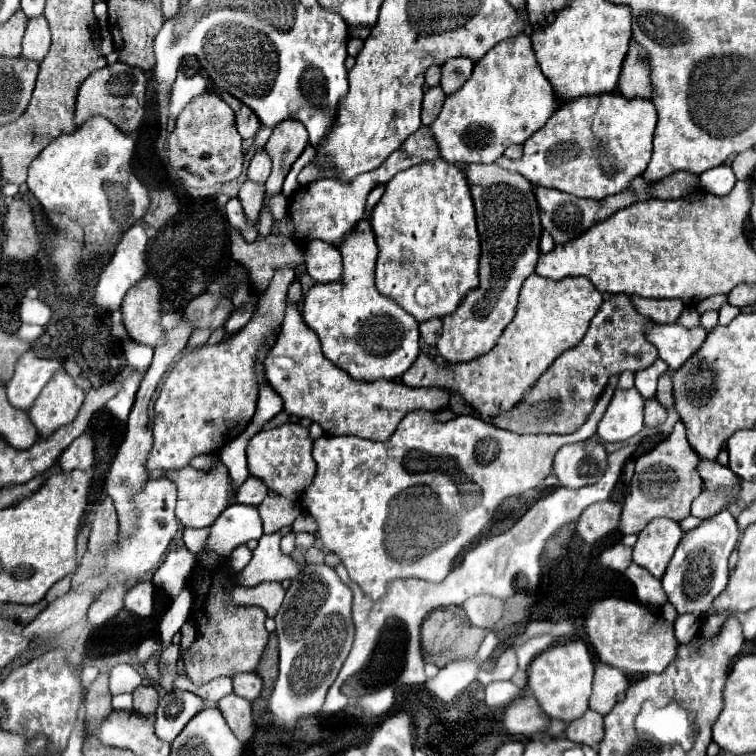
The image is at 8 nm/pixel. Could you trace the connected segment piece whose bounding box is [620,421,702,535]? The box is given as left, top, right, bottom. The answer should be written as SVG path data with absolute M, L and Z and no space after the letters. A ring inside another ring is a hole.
M678 421L668 439L656 445L650 453L636 459L636 473L630 483L630 495L624 501L620 531L638 535L646 523L656 517L668 517L682 521L690 515L690 505L702 493L702 477L698 473L698 453L690 447L684 431L684 423Z

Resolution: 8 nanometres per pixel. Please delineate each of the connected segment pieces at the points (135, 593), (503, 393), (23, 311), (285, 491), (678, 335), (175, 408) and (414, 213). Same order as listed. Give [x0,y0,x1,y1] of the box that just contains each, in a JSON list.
[[124,581,154,617],[402,275,602,419],[20,299,52,325],[248,423,316,499],[648,323,708,371],[146,265,296,471],[370,159,480,323]]

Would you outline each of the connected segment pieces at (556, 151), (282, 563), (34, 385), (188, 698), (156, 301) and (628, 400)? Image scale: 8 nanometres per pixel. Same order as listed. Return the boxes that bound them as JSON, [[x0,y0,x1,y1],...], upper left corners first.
[[496,91,656,201],[236,533,298,587],[6,351,62,411],[156,691,204,741],[122,277,164,347],[598,389,644,443]]

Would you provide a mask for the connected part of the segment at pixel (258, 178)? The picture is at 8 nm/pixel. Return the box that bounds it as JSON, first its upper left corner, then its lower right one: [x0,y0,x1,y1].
[248,149,272,183]

